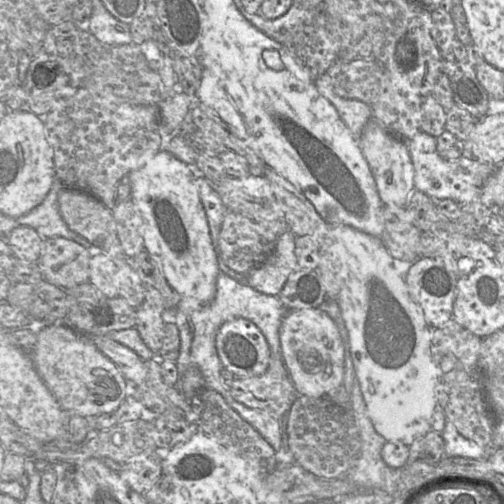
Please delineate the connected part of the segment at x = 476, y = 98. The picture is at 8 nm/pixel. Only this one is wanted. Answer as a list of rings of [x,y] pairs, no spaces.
[[[457,62],[456,70],[448,75],[455,105],[477,119],[489,113],[490,97],[479,83],[474,67],[468,62]]]

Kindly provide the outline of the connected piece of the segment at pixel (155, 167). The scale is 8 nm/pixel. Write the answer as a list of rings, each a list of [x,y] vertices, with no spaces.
[[[161,149],[144,166],[128,174],[131,183],[130,199],[142,218],[145,250],[158,260],[169,285],[182,298],[193,298],[198,302],[208,303],[215,296],[216,280],[220,270],[206,212],[195,186],[195,174],[198,173],[193,167]]]

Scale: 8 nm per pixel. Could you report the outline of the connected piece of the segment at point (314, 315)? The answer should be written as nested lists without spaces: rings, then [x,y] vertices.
[[[322,308],[288,310],[279,338],[282,359],[298,395],[321,398],[342,386],[343,342],[335,322]]]

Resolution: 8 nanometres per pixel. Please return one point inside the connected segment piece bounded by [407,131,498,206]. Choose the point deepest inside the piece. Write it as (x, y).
(461, 180)

